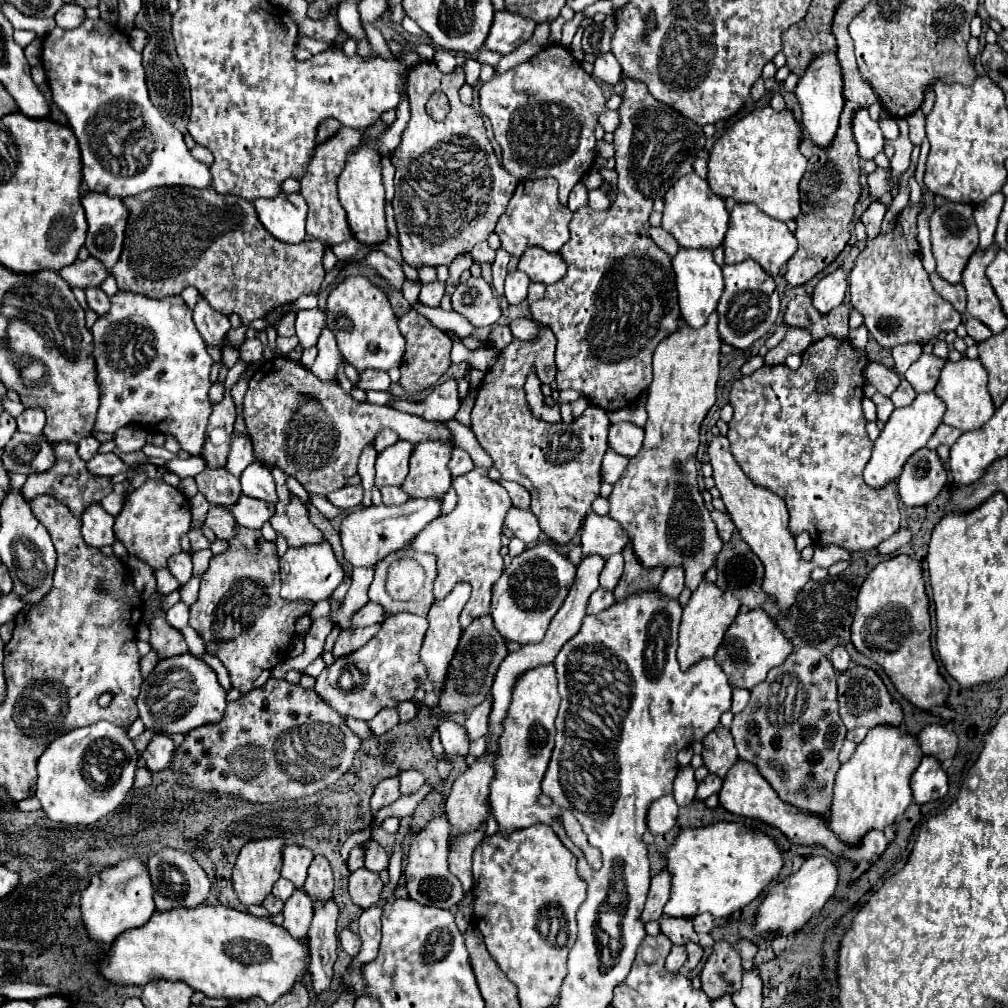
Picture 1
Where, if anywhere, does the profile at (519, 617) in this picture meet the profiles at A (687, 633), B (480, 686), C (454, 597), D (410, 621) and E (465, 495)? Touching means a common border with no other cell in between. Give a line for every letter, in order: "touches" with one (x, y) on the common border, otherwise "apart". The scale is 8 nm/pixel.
A: apart
B: touches (495, 628)
C: apart
D: apart
E: touches (492, 589)

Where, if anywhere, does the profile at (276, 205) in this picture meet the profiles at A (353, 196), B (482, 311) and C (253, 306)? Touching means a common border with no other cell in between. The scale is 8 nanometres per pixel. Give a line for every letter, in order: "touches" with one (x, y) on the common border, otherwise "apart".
A: apart
B: apart
C: touches (269, 231)

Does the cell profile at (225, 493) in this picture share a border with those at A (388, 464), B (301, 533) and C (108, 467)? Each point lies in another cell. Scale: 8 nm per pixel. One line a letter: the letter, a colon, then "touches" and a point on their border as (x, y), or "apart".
A: apart
B: apart
C: apart

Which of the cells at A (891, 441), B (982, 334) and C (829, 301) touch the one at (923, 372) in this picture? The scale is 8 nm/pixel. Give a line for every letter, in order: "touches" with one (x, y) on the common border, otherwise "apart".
A: touches (925, 391)
B: apart
C: apart

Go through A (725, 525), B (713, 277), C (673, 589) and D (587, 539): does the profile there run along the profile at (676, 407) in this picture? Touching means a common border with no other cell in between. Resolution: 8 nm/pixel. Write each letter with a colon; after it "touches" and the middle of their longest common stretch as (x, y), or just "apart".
A: touches (716, 528)
B: touches (700, 327)
C: touches (682, 570)
D: touches (620, 526)

